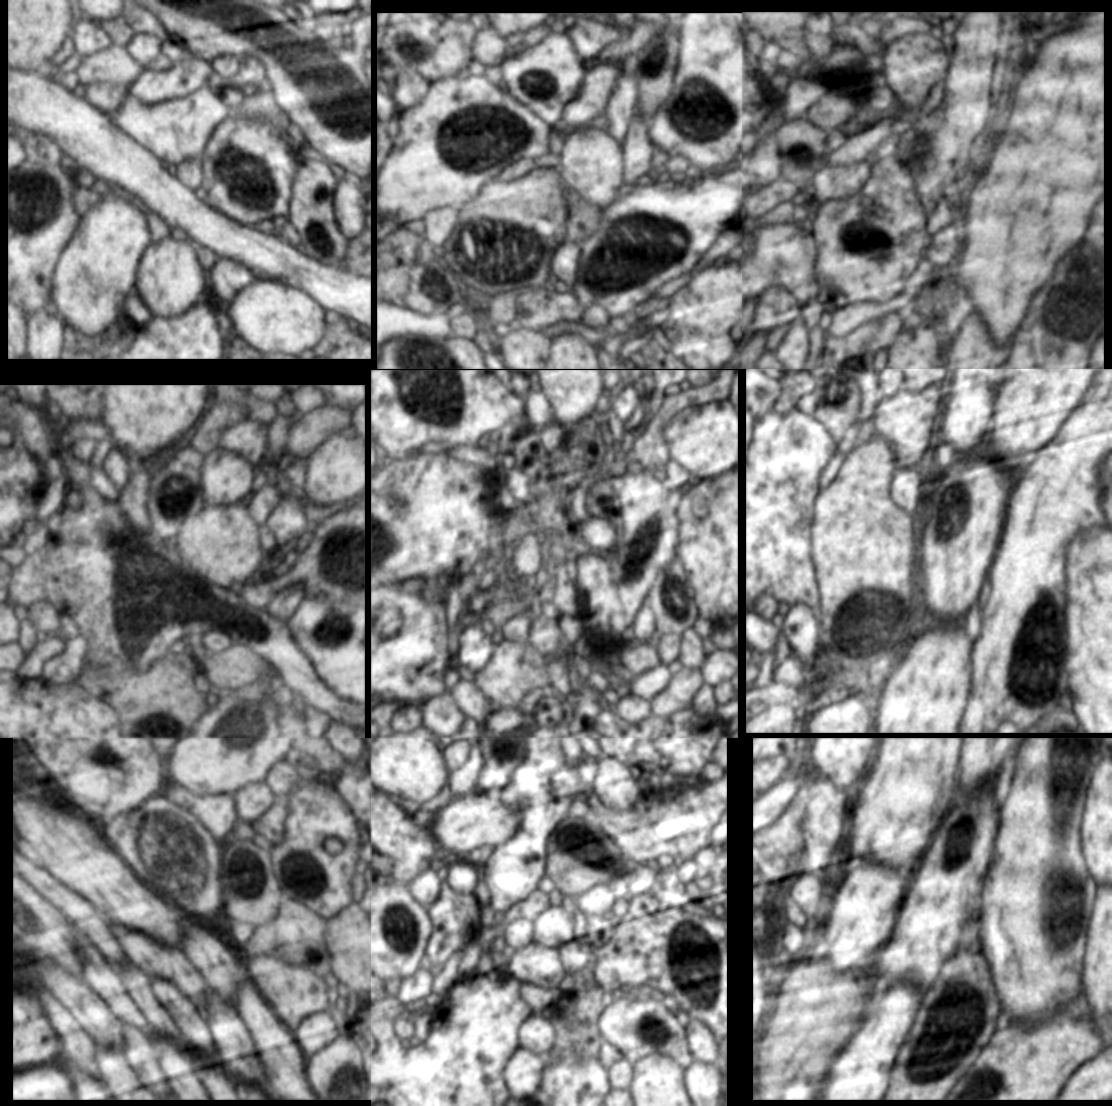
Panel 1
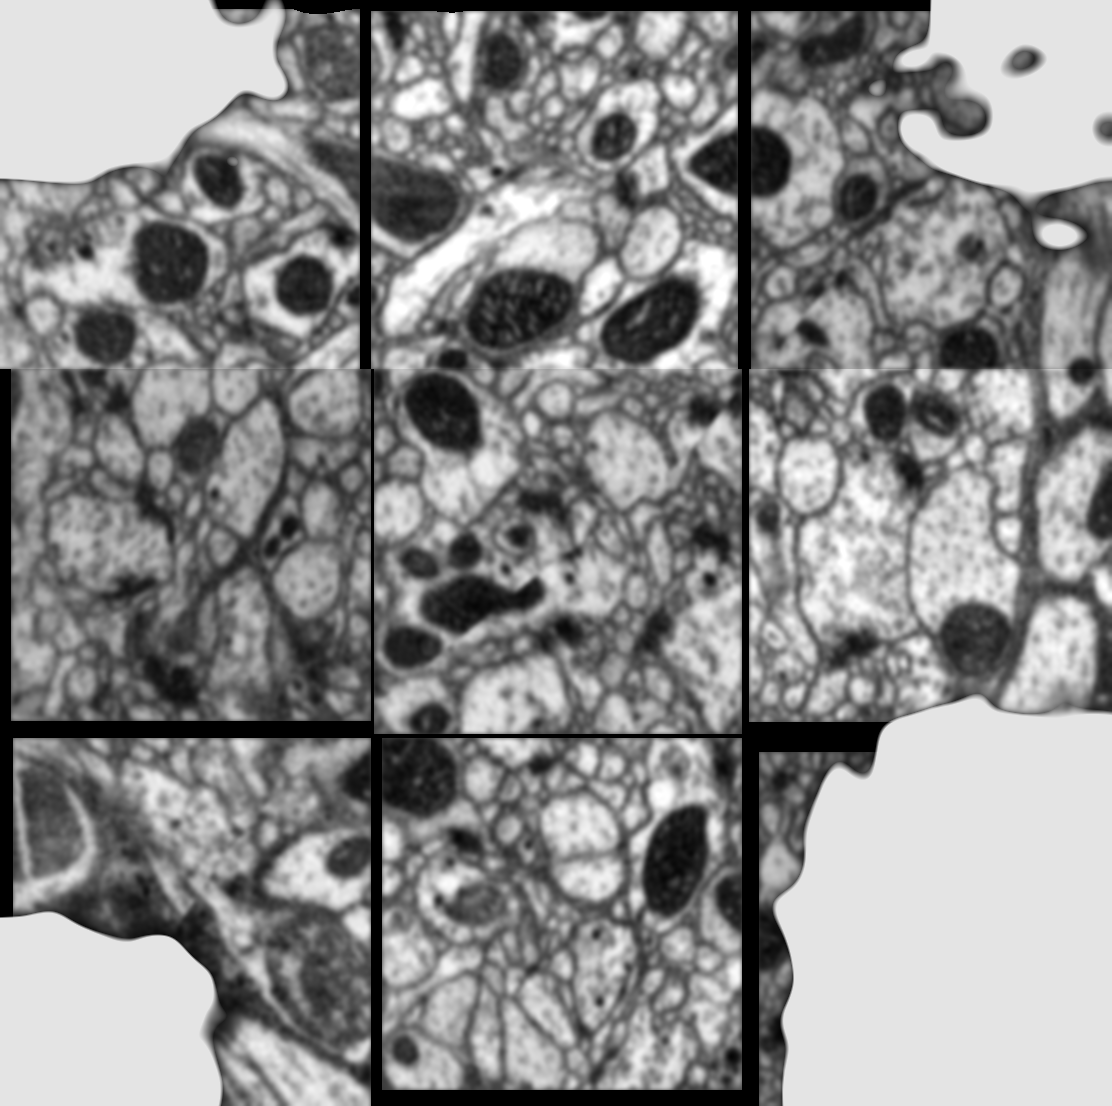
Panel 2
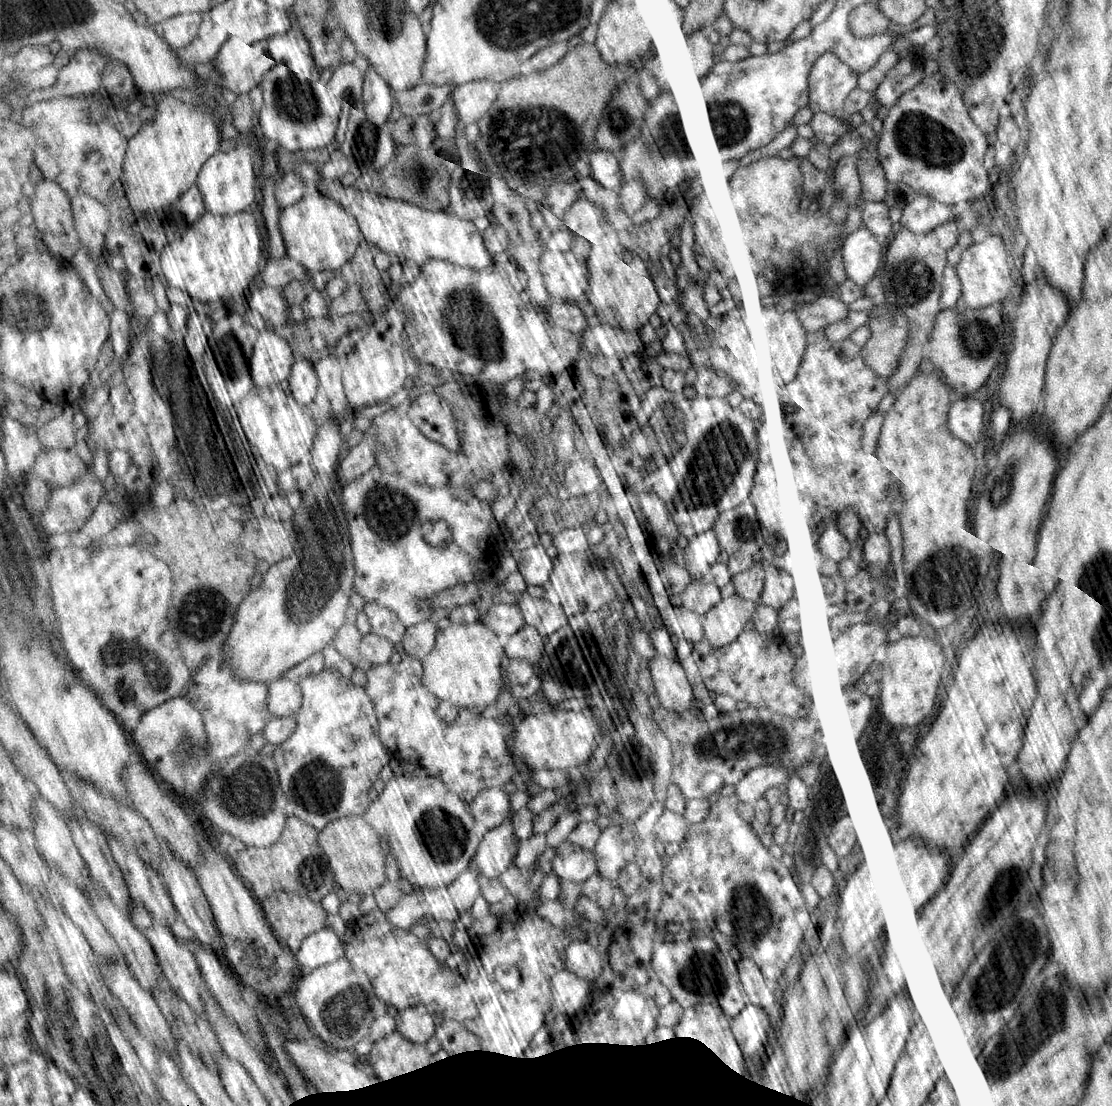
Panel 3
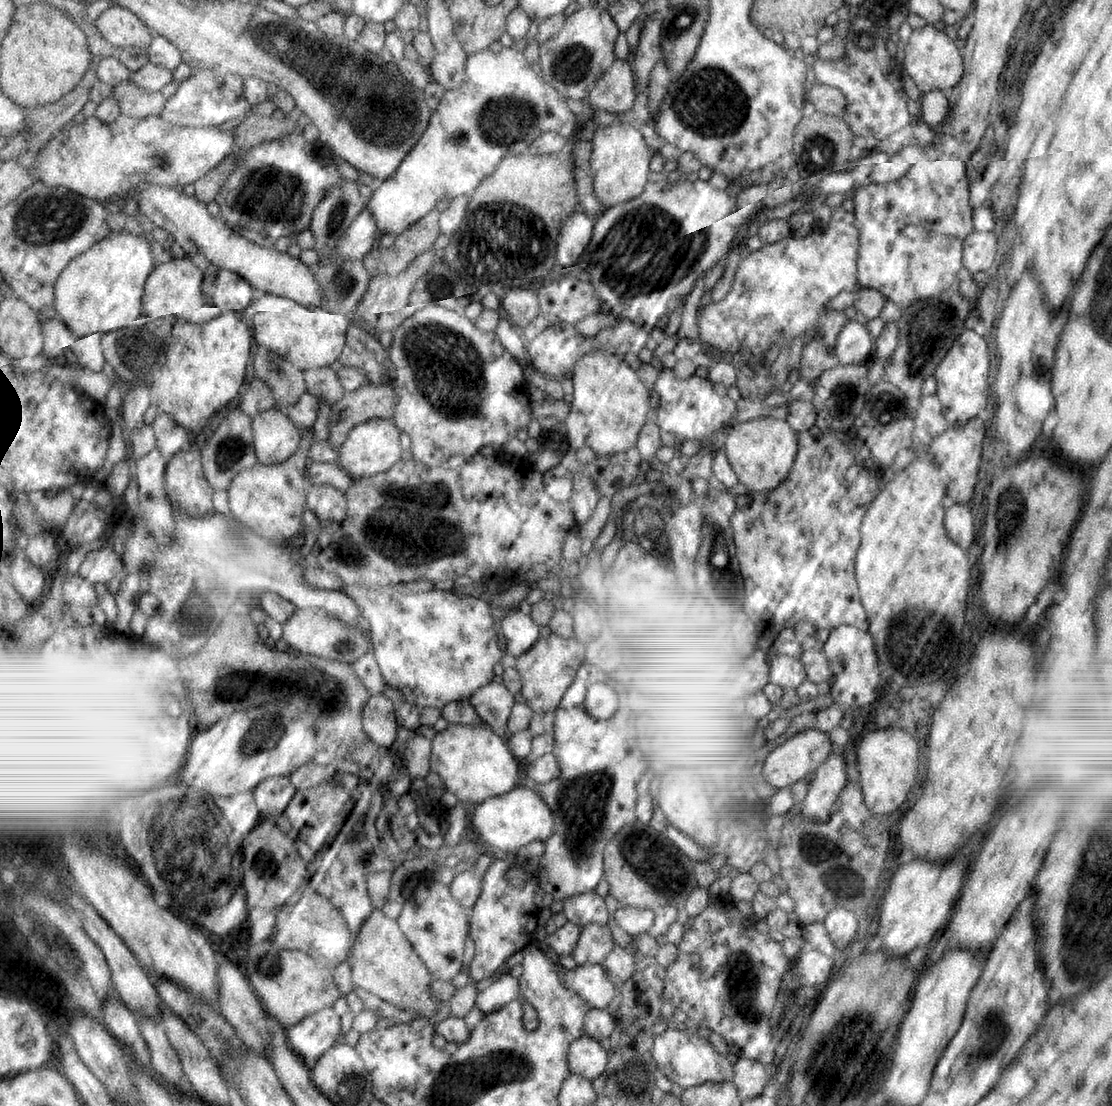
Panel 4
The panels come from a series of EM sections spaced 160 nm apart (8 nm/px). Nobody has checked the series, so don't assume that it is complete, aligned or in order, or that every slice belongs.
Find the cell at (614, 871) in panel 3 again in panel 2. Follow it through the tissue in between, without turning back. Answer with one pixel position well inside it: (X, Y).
(674, 992)

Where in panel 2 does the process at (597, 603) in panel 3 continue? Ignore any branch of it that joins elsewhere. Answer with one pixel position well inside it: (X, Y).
(621, 725)

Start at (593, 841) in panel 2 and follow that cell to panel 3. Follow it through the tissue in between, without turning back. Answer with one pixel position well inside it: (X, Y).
(467, 666)

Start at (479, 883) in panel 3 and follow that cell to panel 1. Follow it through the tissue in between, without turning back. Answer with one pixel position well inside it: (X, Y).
(420, 986)

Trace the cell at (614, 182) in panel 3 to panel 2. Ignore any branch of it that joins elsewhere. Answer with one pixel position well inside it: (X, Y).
(605, 281)

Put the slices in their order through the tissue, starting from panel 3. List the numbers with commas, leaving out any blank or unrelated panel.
3, 1, 4, 2

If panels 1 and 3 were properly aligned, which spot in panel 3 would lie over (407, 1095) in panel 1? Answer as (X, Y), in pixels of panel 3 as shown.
(443, 1013)

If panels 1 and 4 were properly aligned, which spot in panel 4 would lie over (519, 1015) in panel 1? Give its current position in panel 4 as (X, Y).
(567, 1025)

